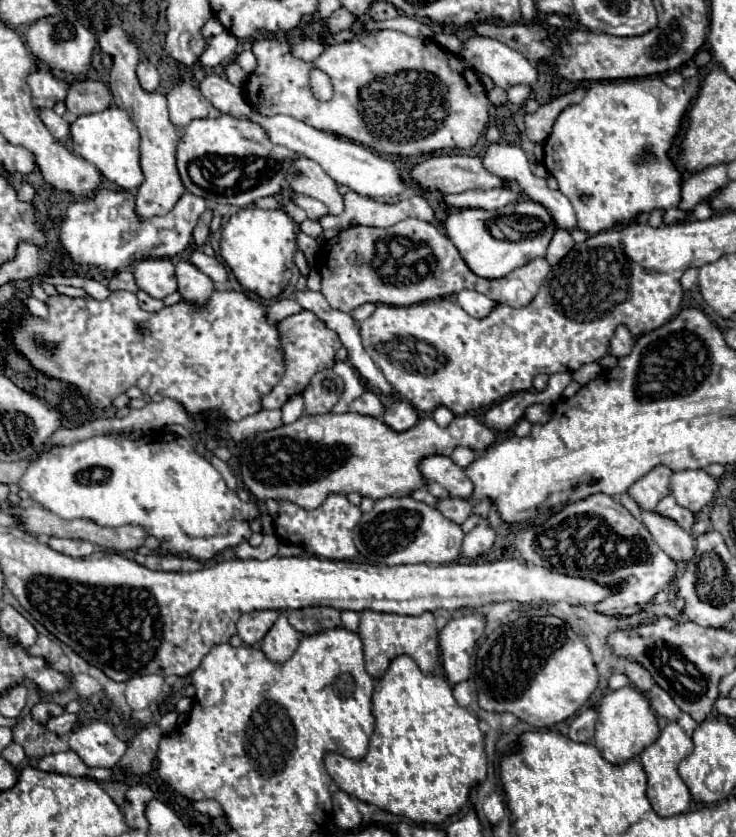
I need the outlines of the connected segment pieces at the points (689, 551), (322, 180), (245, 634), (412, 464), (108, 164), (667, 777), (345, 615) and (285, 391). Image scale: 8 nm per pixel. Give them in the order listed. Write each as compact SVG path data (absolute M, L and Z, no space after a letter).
M646 511L646 513L642 513L642 521L648 527L648 531L652 533L654 541L672 561L688 565L694 559L692 535L688 531L680 529L672 519Z
M296 157L286 173L286 181L292 187L292 191L326 203L330 213L342 213L344 205L340 193L336 191L336 183L316 161Z
M252 611L238 621L238 635L246 645L258 645L274 621L280 617L280 611Z
M326 413L320 417L302 415L298 421L290 425L282 425L272 431L258 433L250 437L240 449L240 477L248 491L260 499L276 499L276 501L290 501L300 505L302 509L316 509L320 507L330 493L360 493L372 501L384 497L408 497L414 489L424 485L424 477L416 465L420 457L428 457L428 453L444 453L450 455L454 447L464 445L470 449L486 449L494 443L494 431L484 427L472 415L458 415L448 427L440 427L432 417L420 419L412 429L404 433L396 433L384 425L382 419L364 417L358 413Z
M108 107L106 111L78 117L70 125L70 139L74 153L96 165L100 173L120 189L132 191L144 181L140 167L139 131L124 109Z
M668 723L662 731L660 737L646 747L640 753L640 763L648 775L648 799L652 803L652 809L660 815L660 817L672 817L672 815L680 815L686 813L690 807L690 791L686 787L686 783L680 779L678 775L678 765L684 757L688 757L694 749L692 739L680 729L678 723Z
M344 611L341 613L341 625L348 631L358 631L360 625L360 615L356 611Z
M300 311L296 315L290 315L278 323L278 333L282 341L282 351L284 351L284 367L286 373L280 379L280 383L262 397L262 407L264 409L280 409L292 395L302 393L312 379L312 375L320 369L330 369L334 365L334 355L342 347L340 339L336 333L332 333L324 321L320 321L314 313Z

